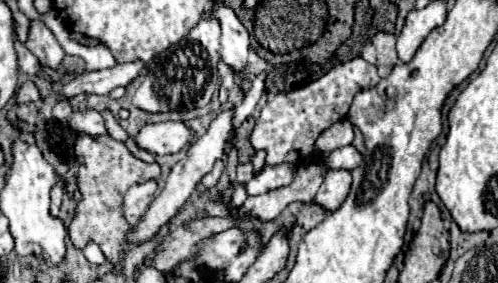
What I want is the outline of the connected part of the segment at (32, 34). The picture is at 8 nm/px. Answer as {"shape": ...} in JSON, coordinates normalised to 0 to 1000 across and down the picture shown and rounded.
{"shape":[[[62,78],[54,170],[78,205],[86,233],[102,247],[114,247],[131,205],[131,184],[118,163],[114,134],[106,127],[106,113],[94,92],[86,92],[86,78]]]}

